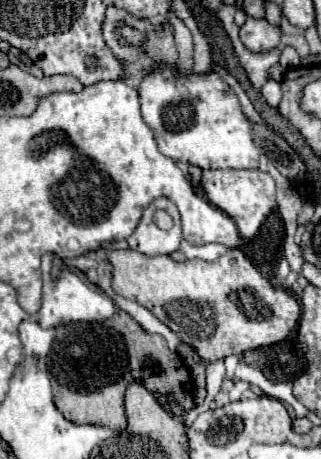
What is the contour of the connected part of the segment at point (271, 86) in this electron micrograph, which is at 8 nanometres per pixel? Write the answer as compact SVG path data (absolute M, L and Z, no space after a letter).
M266 81L266 85L262 87L262 97L266 99L268 105L272 105L274 109L280 105L282 99L282 91L280 91L280 83L278 81Z

